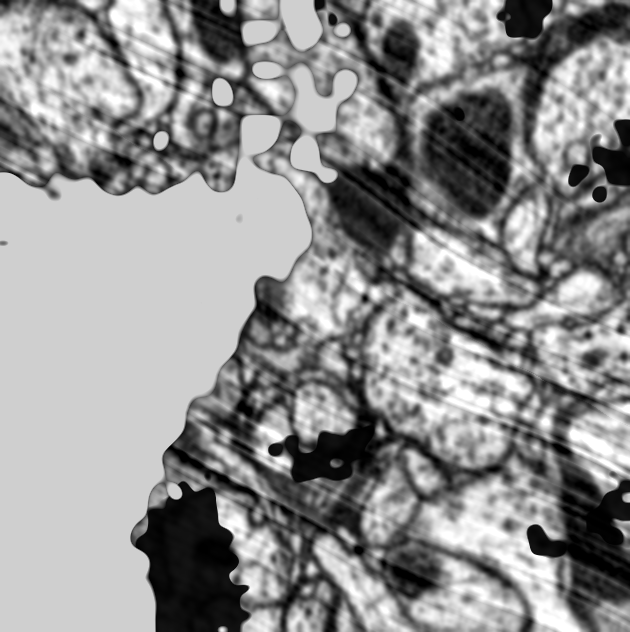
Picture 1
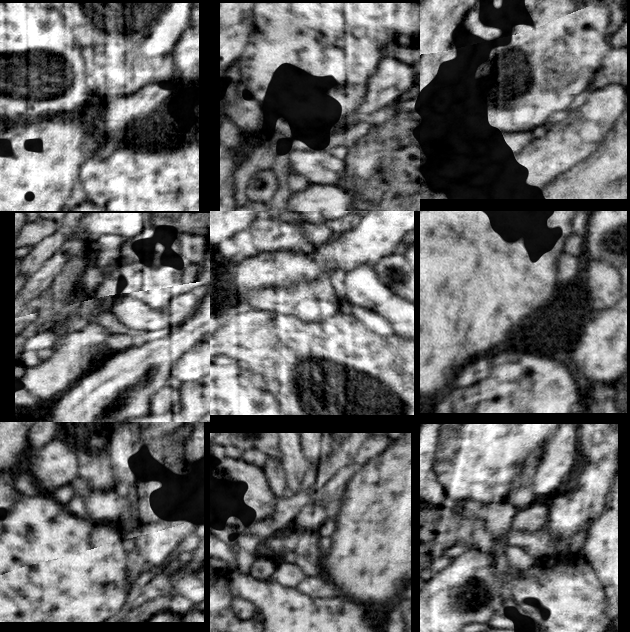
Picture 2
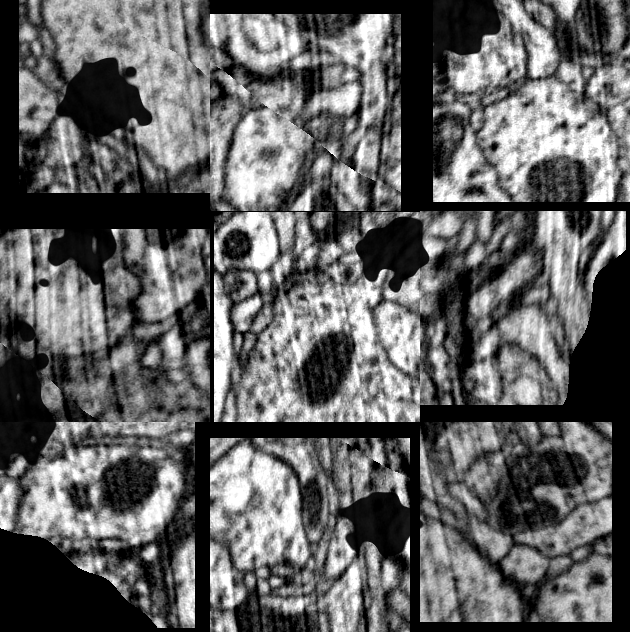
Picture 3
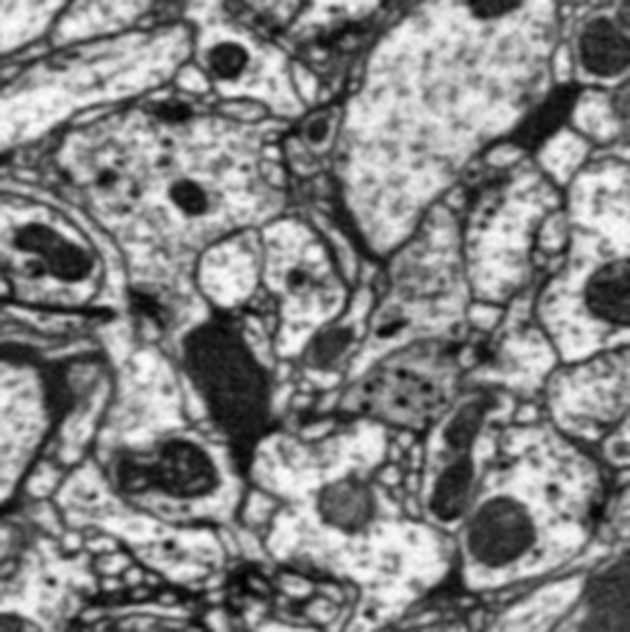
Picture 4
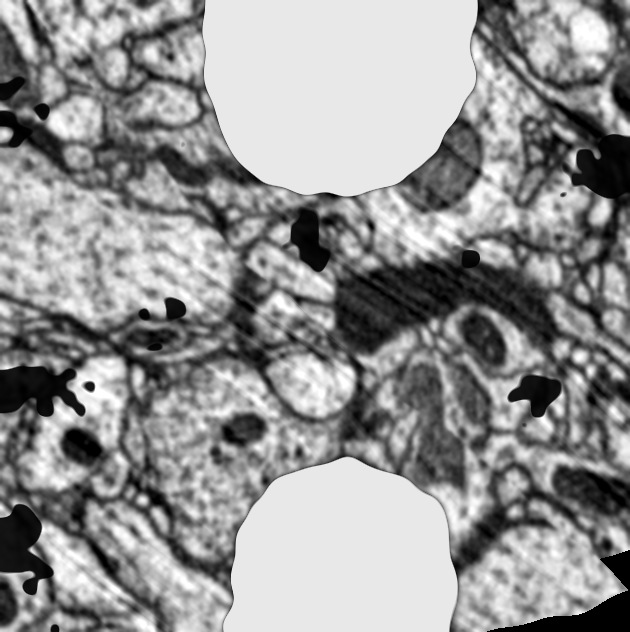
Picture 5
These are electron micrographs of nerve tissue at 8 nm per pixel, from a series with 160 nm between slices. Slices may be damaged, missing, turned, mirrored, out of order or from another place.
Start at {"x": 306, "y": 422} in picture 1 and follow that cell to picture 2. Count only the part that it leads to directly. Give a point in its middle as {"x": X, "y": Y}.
{"x": 322, "y": 168}

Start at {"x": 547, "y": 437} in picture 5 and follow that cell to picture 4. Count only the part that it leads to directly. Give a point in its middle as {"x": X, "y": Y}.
{"x": 86, "y": 499}

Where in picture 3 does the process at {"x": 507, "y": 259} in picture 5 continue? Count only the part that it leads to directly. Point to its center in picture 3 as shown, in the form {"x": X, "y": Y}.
{"x": 213, "y": 141}

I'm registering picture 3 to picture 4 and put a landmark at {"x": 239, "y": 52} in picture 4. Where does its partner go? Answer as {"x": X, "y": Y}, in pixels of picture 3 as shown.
{"x": 233, "y": 242}

